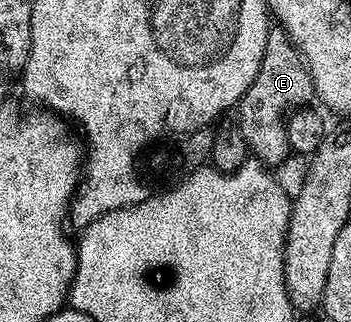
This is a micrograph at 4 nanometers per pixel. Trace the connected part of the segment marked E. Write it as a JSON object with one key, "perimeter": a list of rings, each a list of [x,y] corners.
{"perimeter":[[[272,27],[269,38],[265,38],[265,54],[261,54],[257,78],[253,78],[253,86],[245,90],[237,105],[237,127],[247,144],[248,153],[260,164],[276,166],[281,163],[289,156],[285,117],[297,108],[308,107],[315,99],[313,78],[303,63],[302,54],[296,50],[295,43],[282,28]]]}

